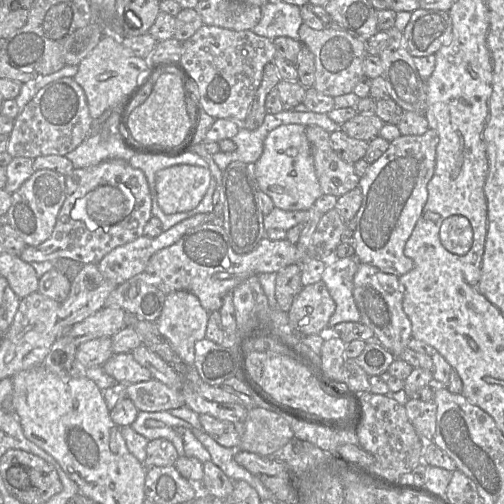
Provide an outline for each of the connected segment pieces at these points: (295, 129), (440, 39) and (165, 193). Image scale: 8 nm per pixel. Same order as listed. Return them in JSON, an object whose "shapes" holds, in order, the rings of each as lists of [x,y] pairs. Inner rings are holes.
{"shapes":[[[[301,124],[280,125],[268,133],[254,174],[259,188],[272,199],[275,207],[284,211],[308,211],[323,194],[306,137],[306,126]]],[[[418,8],[403,30],[405,46],[413,57],[435,54],[452,38],[449,11]]],[[[179,164],[156,174],[157,203],[166,214],[189,212],[205,196],[211,180],[209,168]]]]}

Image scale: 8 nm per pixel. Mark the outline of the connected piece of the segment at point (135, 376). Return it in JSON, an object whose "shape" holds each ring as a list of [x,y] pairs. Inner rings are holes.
{"shape":[[[131,352],[113,354],[101,367],[117,382],[127,385],[152,379],[150,371],[141,366]]]}

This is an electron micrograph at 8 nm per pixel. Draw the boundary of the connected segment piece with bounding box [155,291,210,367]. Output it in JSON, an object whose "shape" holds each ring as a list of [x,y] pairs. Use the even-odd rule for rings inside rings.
{"shape":[[[175,291],[166,295],[164,306],[155,324],[160,333],[168,339],[174,351],[188,366],[193,367],[195,343],[206,338],[209,314],[199,299],[187,291]]]}

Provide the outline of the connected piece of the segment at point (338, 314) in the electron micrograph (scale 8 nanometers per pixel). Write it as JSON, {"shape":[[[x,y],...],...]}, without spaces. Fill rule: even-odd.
{"shape":[[[332,255],[325,259],[322,280],[336,305],[328,329],[342,322],[360,321],[360,312],[353,296],[353,280],[359,263],[355,257],[337,258]]]}

